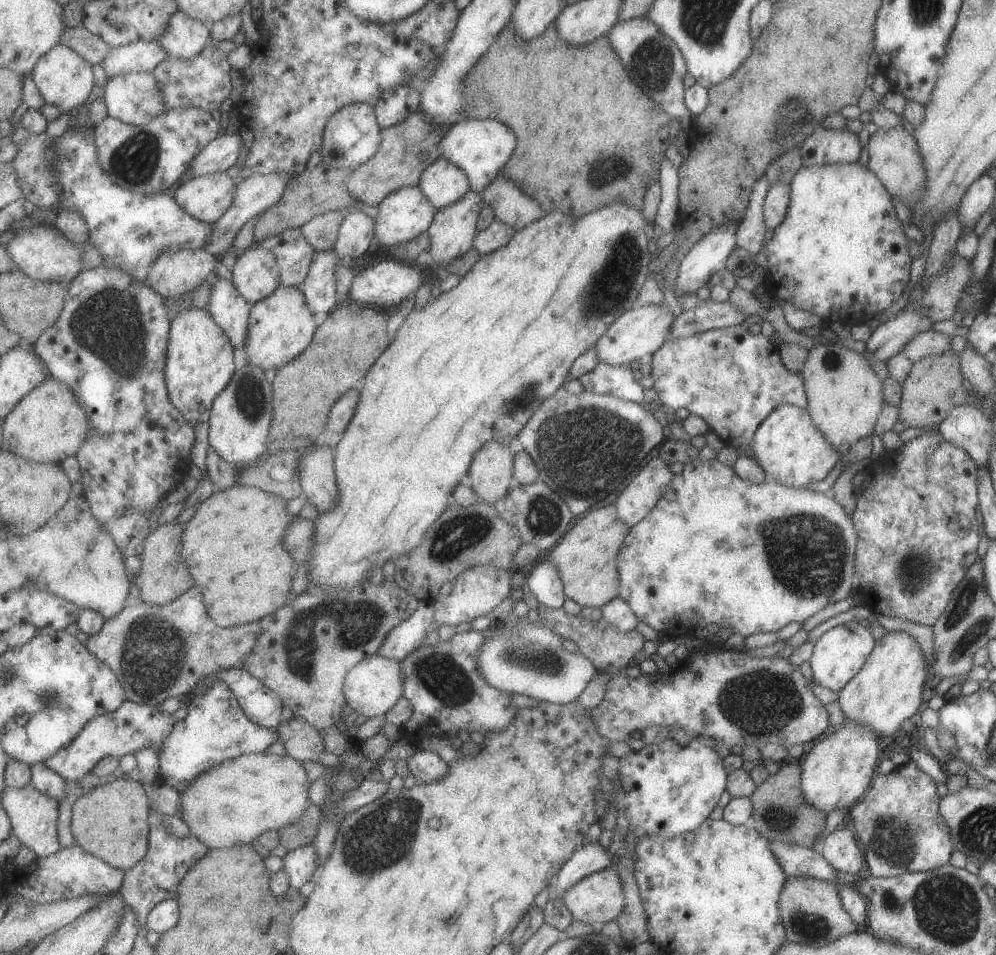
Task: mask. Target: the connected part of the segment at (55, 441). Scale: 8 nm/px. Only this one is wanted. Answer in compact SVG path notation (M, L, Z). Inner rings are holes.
M52 375L8 415L3 448L33 462L62 463L70 456L77 456L91 430L91 416L80 402L79 395L66 382ZM12 439L16 440L15 444L11 443Z

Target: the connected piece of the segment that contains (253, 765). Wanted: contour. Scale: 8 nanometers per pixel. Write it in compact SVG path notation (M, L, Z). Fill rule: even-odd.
M254 753L244 755L240 758L230 759L224 762L223 765L216 766L206 774L202 774L186 792L182 792L182 819L189 826L191 834L198 836L204 844L207 844L211 849L228 849L234 846L240 846L244 844L254 844L262 834L270 832L272 830L281 831L286 826L300 822L304 818L304 814L308 812L308 806L312 806L314 799L311 795L312 778L306 770L306 766L302 764L302 761L295 759L290 754L276 755L271 753Z

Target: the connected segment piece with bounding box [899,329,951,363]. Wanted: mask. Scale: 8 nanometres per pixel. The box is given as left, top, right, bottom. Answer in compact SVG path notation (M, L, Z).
M929 330L916 334L899 352L907 356L913 363L928 356L940 356L942 352L951 350L951 337L939 331Z

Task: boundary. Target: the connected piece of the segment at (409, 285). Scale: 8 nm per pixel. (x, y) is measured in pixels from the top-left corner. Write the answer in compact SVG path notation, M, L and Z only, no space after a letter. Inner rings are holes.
M384 260L376 266L358 272L358 276L352 286L350 299L361 306L374 306L386 310L390 306L402 307L402 302L410 297L413 292L418 292L426 280L422 270L412 264L404 264L398 260Z

